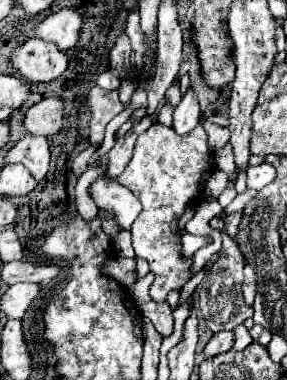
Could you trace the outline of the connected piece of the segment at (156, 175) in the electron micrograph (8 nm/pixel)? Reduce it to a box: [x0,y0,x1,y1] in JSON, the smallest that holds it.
[116,123,216,301]

